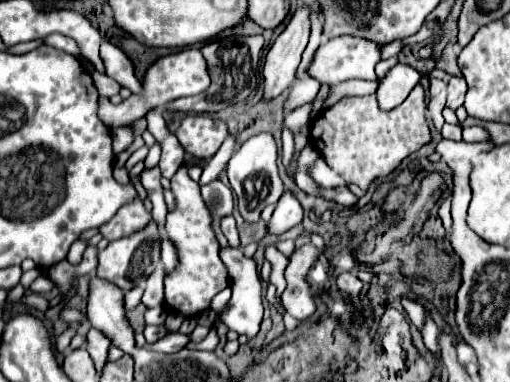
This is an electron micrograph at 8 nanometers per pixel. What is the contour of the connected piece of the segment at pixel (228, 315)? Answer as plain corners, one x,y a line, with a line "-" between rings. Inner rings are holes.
223,248
221,256
223,256
223,262
229,270
233,296
227,302
227,306
217,314
217,320
223,322
229,330
235,330
237,334
245,334
249,340
253,340
259,332
259,324
263,318
263,300
261,300
263,282
261,282
259,270
257,270
257,262
249,256
245,256
241,248

